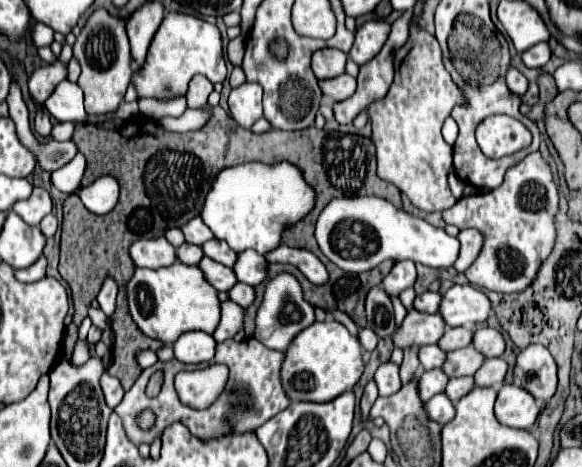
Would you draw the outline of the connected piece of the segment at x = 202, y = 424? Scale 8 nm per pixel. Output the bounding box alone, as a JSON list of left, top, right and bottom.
[115,339,289,445]

